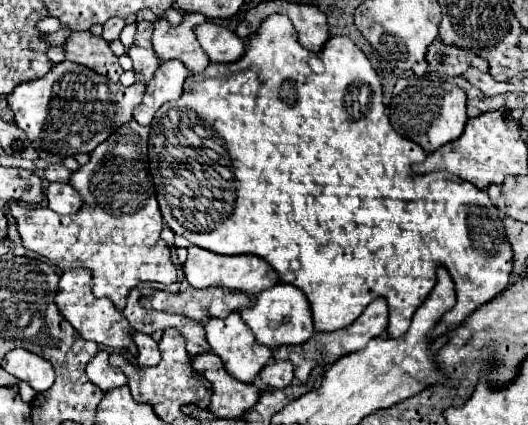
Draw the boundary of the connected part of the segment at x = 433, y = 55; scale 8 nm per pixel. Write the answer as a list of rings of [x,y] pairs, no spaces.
[[[435,40],[429,46],[427,62],[435,72],[445,74],[445,76],[459,76],[467,68],[479,68],[483,72],[489,70],[487,60],[475,56],[473,52],[461,50],[461,48],[447,48],[441,40]]]

